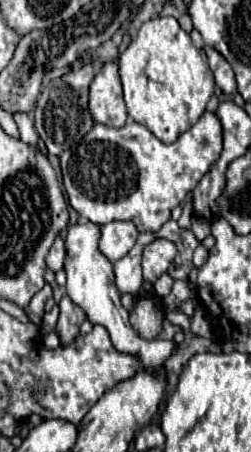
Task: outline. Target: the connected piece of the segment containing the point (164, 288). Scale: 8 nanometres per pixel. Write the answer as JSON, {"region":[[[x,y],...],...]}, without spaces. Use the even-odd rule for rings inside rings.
{"region":[[[164,273],[164,275],[154,283],[154,291],[156,291],[160,297],[166,297],[166,295],[170,293],[170,289],[172,289],[172,283],[174,283],[174,279],[172,279],[168,273]]]}

